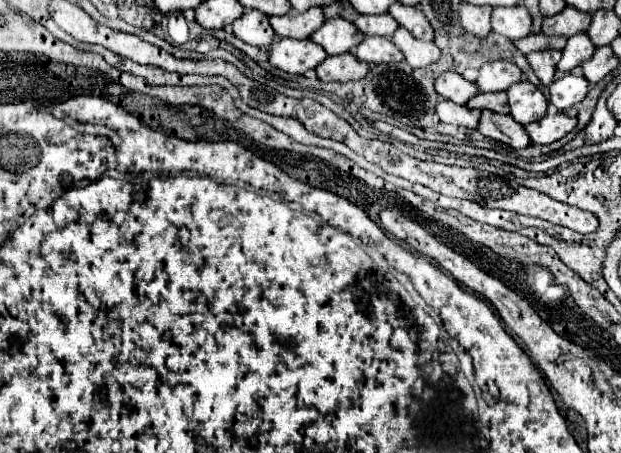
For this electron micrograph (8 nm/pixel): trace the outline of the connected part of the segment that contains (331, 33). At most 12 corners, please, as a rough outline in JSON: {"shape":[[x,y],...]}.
{"shape":[[341,17],[311,35],[329,55],[353,51],[365,35]]}

